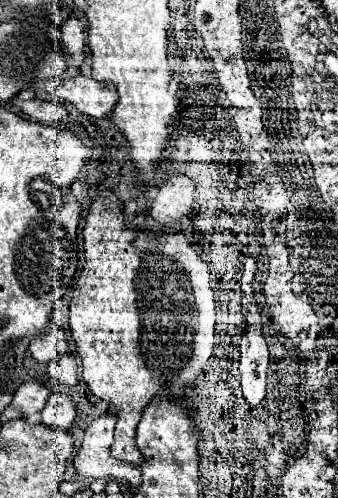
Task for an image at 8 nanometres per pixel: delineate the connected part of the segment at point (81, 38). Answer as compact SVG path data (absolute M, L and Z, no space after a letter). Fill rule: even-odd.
M70 18L62 26L62 40L64 46L72 52L80 52L84 58L84 46L86 46L86 28L80 18Z

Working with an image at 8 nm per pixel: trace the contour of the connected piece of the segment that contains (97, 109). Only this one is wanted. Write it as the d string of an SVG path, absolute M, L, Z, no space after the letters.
M86 76L58 82L54 94L60 96L60 100L64 102L74 104L82 114L94 118L110 116L118 102L118 92L112 82L98 82Z

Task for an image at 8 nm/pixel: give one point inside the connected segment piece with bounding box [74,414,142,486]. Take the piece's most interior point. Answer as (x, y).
(94, 460)

